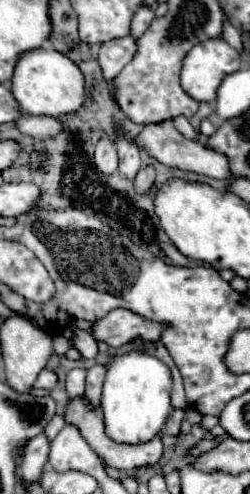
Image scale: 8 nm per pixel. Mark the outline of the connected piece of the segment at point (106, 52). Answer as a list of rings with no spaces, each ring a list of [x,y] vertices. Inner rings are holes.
[[[126,35],[126,37],[102,43],[100,53],[98,53],[98,63],[102,67],[102,75],[104,75],[106,83],[110,87],[112,99],[116,99],[114,79],[124,69],[124,65],[132,61],[132,57],[136,55],[136,51],[138,51],[138,47],[136,47],[136,39],[132,35]]]

